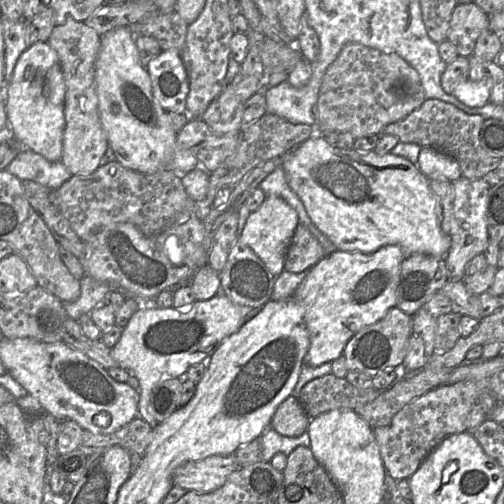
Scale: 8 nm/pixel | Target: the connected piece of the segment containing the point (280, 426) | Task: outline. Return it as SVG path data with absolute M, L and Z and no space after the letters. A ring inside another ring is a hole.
M292 394L278 406L270 427L283 436L296 437L307 431L310 420L298 397Z

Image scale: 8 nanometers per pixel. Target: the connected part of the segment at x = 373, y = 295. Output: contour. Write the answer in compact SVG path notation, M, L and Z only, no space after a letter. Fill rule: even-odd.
M386 245L373 253L335 250L309 269L293 294L305 307L304 320L310 336L304 364L320 366L337 359L351 337L396 306L401 263L406 256L399 245Z

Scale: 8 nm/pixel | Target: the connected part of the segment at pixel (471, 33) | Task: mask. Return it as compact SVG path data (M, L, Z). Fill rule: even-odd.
M475 2L457 4L451 16L447 39L456 47L458 55L470 57L478 37L489 29L490 16Z

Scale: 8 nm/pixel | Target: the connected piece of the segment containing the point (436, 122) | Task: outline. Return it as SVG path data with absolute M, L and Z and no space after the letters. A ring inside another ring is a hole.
M426 99L404 119L388 124L382 134L394 135L399 142L415 143L446 153L458 161L463 177L477 179L496 170L503 160L488 153L481 144L480 131L484 121L481 115L468 114L453 104L439 99Z

